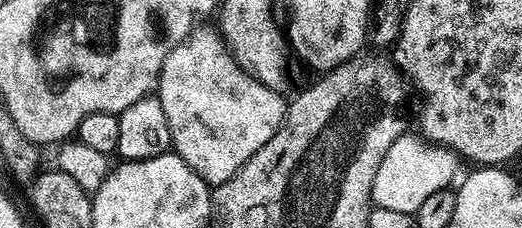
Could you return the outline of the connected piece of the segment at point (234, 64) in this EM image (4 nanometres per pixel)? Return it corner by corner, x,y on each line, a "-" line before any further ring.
218,28
191,30
186,39
165,59
165,67
161,67
161,75
157,86
157,96
161,107
165,107
165,119
169,123
171,149
185,159
187,166
208,185
214,187
225,183
245,162
273,135
283,127
285,101
280,94
265,87
251,73
240,65
238,58
229,48

